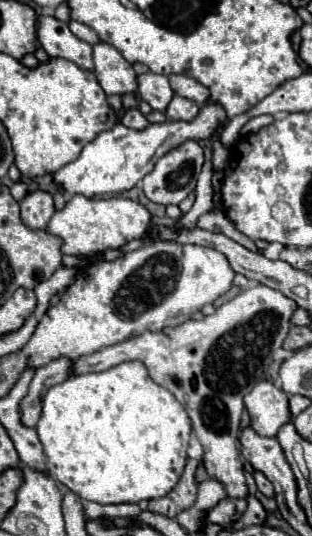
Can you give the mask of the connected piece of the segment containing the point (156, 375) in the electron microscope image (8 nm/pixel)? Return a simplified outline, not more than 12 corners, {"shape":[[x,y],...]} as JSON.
{"shape":[[258,284],[162,332],[72,360],[144,362],[186,406],[210,478],[248,498],[242,398],[290,330]]}

